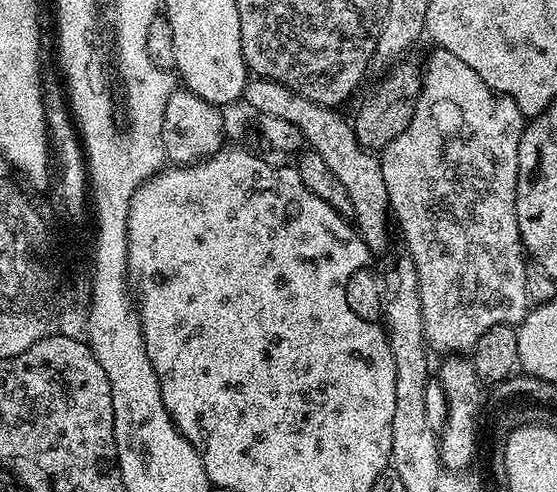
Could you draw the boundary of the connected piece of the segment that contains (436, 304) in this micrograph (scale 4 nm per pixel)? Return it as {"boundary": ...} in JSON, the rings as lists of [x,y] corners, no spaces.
{"boundary":[[[439,48],[433,49],[433,54],[428,58],[428,70],[423,71],[422,81],[420,83],[420,95],[418,96],[418,108],[414,108],[414,120],[410,120],[410,128],[406,128],[406,132],[402,132],[402,136],[398,136],[394,140],[390,140],[390,144],[384,147],[382,153],[379,155],[380,167],[382,168],[382,180],[386,180],[386,196],[388,197],[388,208],[391,217],[400,225],[400,234],[404,237],[404,242],[408,245],[406,250],[407,257],[411,258],[414,268],[418,272],[418,288],[420,289],[420,303],[422,304],[422,320],[424,321],[424,336],[427,345],[433,351],[441,350],[441,355],[444,356],[464,356],[476,347],[478,340],[482,337],[482,332],[486,332],[495,326],[516,326],[524,321],[530,309],[530,301],[526,288],[526,251],[520,233],[518,232],[518,212],[516,211],[516,189],[518,188],[518,144],[522,140],[522,132],[526,125],[524,113],[518,108],[518,104],[512,98],[505,98],[501,95],[495,94],[490,87],[485,84],[478,72],[474,72],[474,68],[470,68],[466,64],[462,64],[462,60],[458,60],[458,56],[454,56],[454,52],[446,52]]]}

